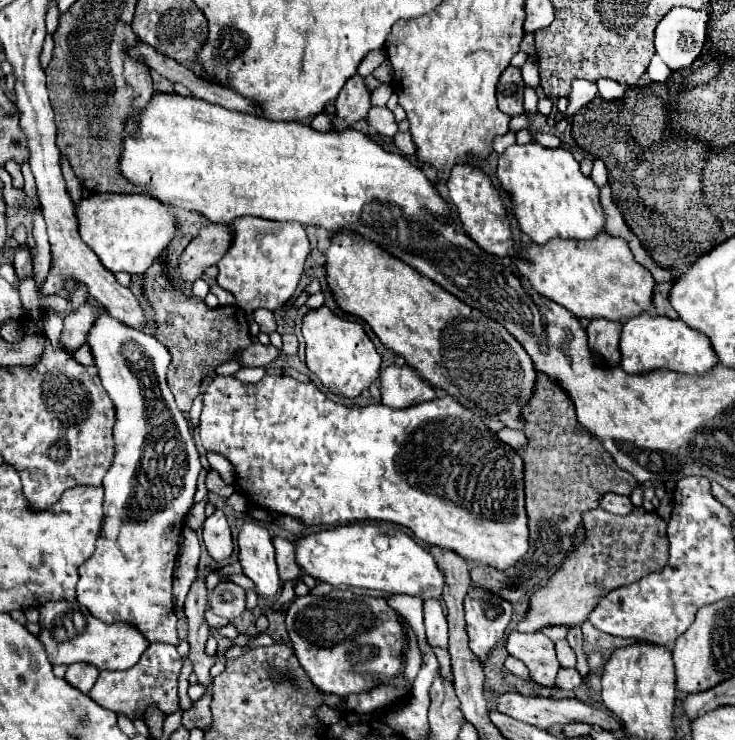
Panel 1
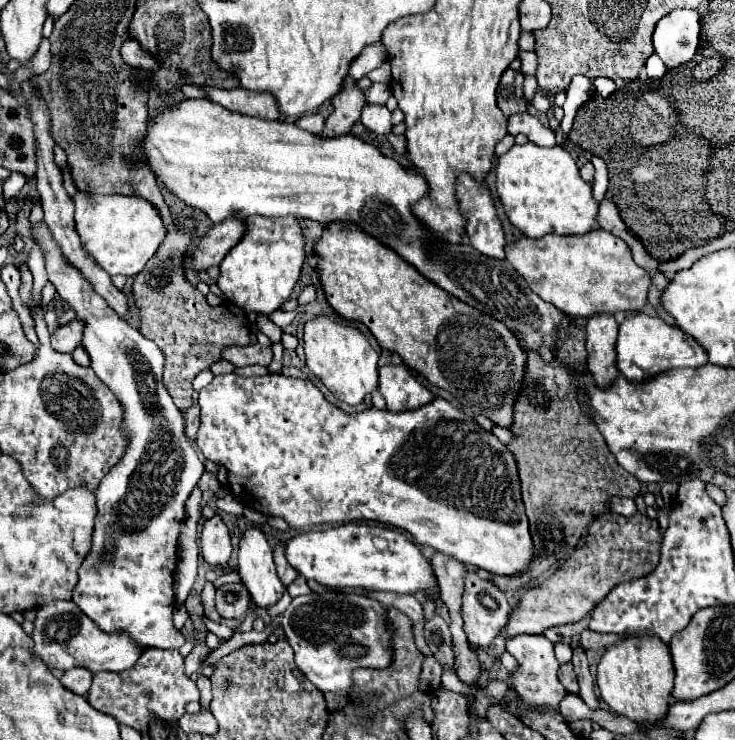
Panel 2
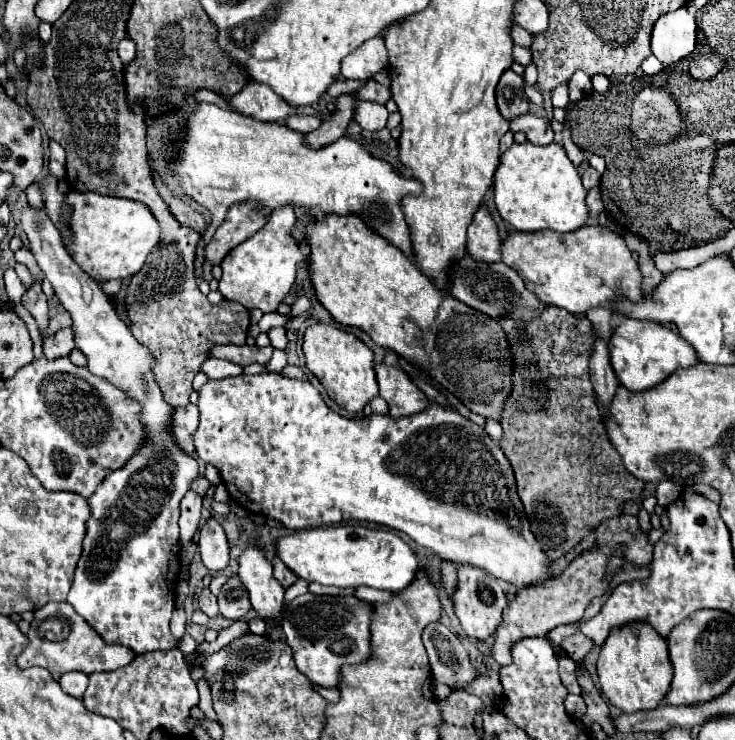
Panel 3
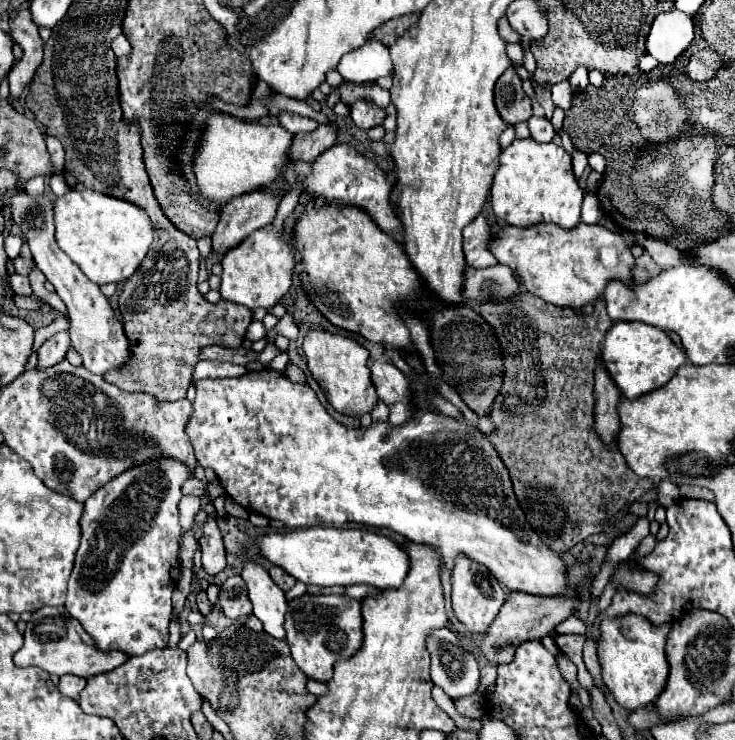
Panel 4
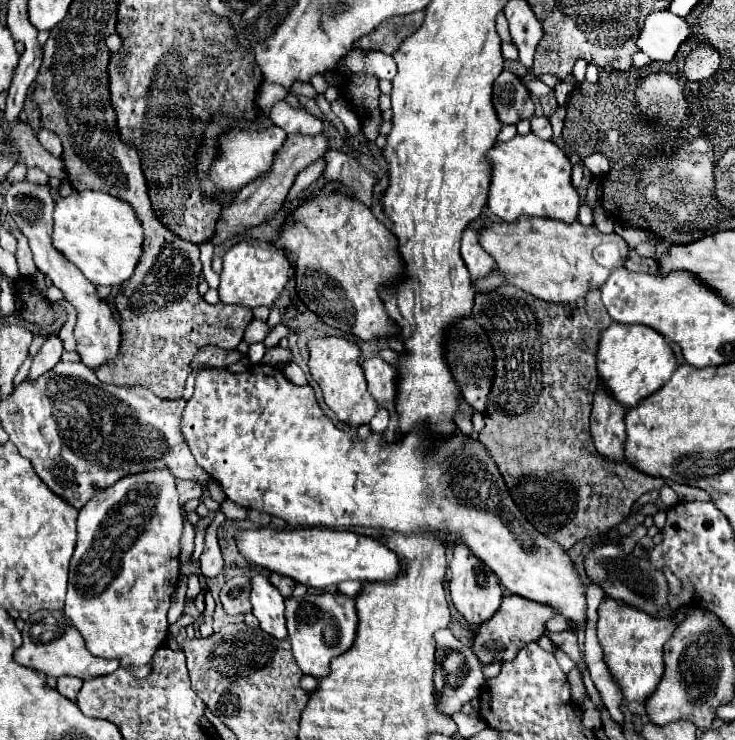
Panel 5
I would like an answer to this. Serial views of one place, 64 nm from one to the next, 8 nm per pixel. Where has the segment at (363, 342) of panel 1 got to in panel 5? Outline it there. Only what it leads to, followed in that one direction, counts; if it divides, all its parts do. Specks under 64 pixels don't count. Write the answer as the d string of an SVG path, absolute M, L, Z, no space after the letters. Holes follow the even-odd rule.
M324 336L324 338L312 338L308 342L308 368L318 386L322 388L324 402L334 410L338 420L348 422L350 426L360 426L372 420L372 416L378 410L378 404L372 400L372 394L368 392L368 384L364 380L364 370L360 368L360 356L362 350L358 344L340 338L340 336Z

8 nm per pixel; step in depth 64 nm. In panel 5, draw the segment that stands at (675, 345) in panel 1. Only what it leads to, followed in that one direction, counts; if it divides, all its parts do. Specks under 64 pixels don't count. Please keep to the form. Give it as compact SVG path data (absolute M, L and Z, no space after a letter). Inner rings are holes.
M612 322L600 336L596 358L600 380L626 408L636 406L642 398L660 390L678 366L678 358L670 344L662 336L658 336L658 332L652 332L652 328L644 328L644 324L640 326Z

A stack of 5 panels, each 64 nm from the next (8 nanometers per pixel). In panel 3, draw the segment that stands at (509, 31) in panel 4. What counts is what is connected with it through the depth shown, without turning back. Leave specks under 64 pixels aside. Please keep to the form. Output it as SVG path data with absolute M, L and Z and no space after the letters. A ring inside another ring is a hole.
M514 24L514 28L512 28L512 38L514 38L514 44L524 46L524 48L530 48L534 36L532 36L530 32L524 32L524 28L520 28L518 24Z

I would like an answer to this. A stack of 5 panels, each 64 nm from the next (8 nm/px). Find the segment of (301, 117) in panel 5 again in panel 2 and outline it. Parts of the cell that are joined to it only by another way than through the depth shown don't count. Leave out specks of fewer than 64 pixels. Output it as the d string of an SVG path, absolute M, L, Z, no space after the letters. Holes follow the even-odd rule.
M310 114L310 116L302 116L300 120L296 120L296 124L308 132L316 132L322 134L324 130L324 116L322 114Z

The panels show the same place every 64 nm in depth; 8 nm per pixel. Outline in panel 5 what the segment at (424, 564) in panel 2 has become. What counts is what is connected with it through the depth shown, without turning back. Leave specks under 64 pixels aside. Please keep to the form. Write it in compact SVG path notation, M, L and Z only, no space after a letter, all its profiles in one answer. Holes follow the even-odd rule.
M254 528L238 532L236 542L248 562L290 576L304 586L328 588L346 580L394 582L402 570L400 558L384 542L350 530L297 528L276 532L271 528Z

